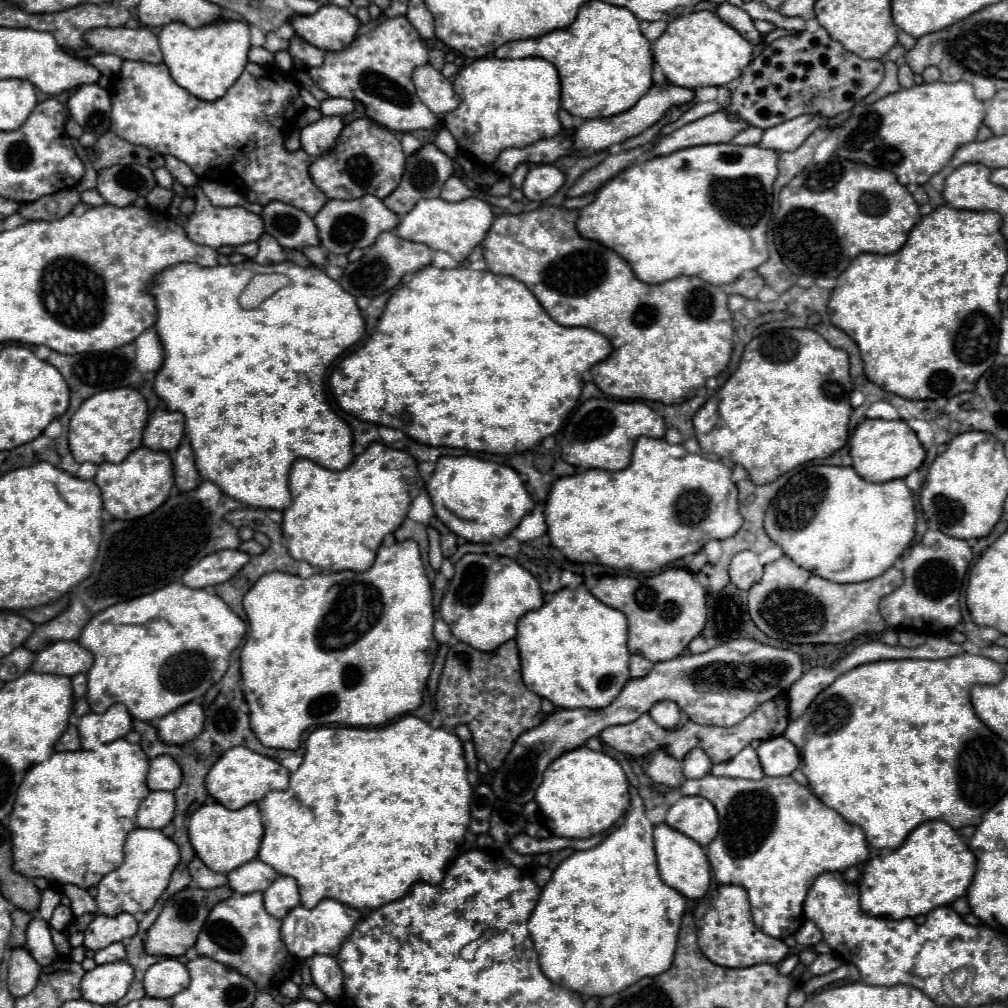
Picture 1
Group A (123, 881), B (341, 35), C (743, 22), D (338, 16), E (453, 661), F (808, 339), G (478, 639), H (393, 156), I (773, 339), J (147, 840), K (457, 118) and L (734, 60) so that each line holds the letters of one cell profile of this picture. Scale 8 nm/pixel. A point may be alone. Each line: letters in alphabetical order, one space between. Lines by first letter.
A J
B D
C
E
F I
G
H
K
L

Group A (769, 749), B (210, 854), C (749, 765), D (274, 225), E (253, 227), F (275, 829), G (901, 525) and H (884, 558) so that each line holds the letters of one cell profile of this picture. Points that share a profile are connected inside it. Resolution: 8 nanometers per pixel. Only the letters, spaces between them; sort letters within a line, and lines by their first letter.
A
B
C
D
E
F
G H

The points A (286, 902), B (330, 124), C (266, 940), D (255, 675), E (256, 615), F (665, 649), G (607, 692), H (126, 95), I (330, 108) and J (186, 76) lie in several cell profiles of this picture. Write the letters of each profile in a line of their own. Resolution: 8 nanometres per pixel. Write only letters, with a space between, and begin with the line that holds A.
A
B
C
D E
F
G
H
I
J

